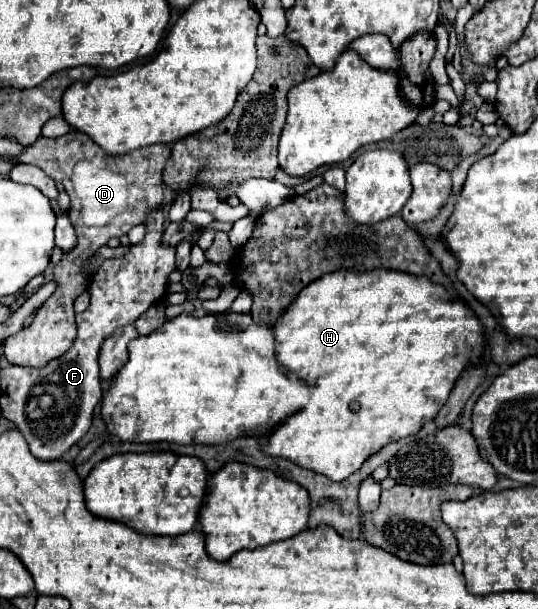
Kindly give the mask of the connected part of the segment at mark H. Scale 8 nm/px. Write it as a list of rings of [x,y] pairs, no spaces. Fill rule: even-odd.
[[[367,271],[367,273],[329,273],[323,275],[321,279],[317,279],[315,283],[309,283],[307,287],[303,287],[303,291],[299,291],[299,295],[295,297],[295,303],[291,303],[291,307],[287,307],[287,311],[283,311],[283,315],[279,315],[279,319],[273,325],[273,337],[275,337],[275,359],[279,365],[283,365],[291,375],[301,377],[307,385],[317,389],[317,399],[313,401],[313,405],[293,413],[291,417],[287,417],[269,437],[267,437],[267,445],[265,445],[265,435],[259,437],[261,439],[261,447],[265,455],[275,455],[275,457],[285,457],[291,459],[293,463],[307,467],[311,471],[323,473],[327,475],[331,481],[343,481],[347,479],[351,473],[355,473],[367,457],[371,457],[375,451],[383,449],[387,443],[393,443],[401,437],[407,435],[415,435],[421,431],[421,427],[427,421],[433,421],[439,413],[439,409],[443,407],[443,403],[447,401],[455,381],[459,379],[459,375],[463,373],[463,369],[469,363],[475,363],[485,347],[485,335],[483,329],[475,317],[475,313],[463,305],[459,299],[455,299],[447,289],[443,289],[441,285],[429,283],[429,279],[419,279],[415,275],[407,275],[401,271]]]

